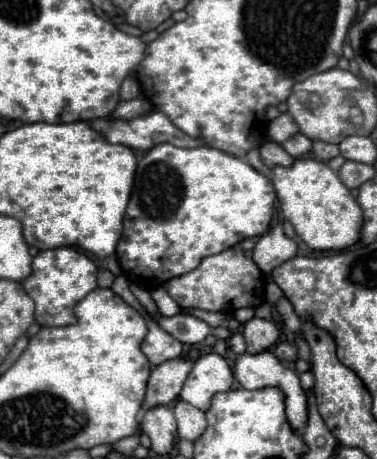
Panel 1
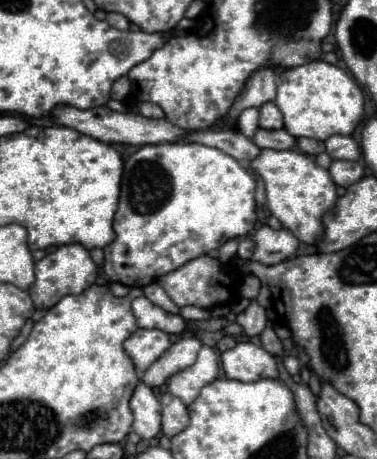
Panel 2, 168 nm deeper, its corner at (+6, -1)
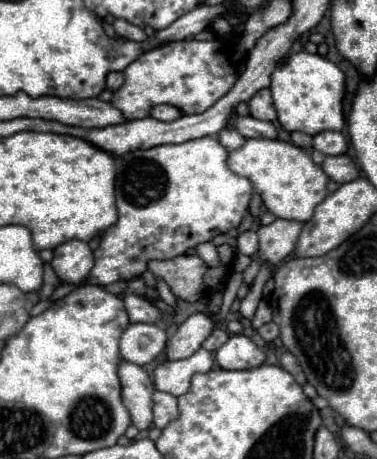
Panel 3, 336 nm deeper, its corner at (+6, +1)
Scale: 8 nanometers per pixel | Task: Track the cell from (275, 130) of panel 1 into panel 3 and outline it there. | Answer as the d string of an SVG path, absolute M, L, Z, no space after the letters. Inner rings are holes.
M260 90L250 102L248 102L248 108L250 108L250 116L258 118L258 120L276 120L276 108L272 106L272 96L270 96L270 90Z

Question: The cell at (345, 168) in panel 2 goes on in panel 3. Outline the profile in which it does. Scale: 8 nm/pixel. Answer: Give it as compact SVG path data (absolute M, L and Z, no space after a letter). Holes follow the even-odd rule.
M342 154L342 156L326 156L326 160L322 162L322 168L338 184L352 182L352 180L356 180L360 176L358 166L354 164L354 160L348 154Z

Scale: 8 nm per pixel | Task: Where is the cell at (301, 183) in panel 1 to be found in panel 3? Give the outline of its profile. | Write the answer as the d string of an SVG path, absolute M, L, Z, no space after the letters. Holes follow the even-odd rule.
M246 140L240 150L230 152L228 166L232 172L246 176L254 190L262 196L264 206L282 220L308 222L312 210L328 196L328 176L322 166L314 164L306 150L282 140Z

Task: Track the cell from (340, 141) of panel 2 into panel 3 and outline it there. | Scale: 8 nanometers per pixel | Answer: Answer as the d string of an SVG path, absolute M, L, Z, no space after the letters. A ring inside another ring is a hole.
M324 132L314 136L314 150L326 154L326 156L338 156L344 154L348 148L346 138L340 132Z

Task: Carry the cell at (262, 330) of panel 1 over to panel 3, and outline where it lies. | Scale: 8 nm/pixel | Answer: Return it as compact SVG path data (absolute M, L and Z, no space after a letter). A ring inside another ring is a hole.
M264 264L264 266L260 268L258 276L254 278L254 282L252 282L252 286L250 286L246 298L242 300L242 306L240 306L240 314L242 314L242 318L246 318L246 320L252 320L252 318L254 318L256 308L258 308L258 302L260 302L260 298L262 298L264 282L268 280L268 276L270 276L270 272L268 272L268 266Z

